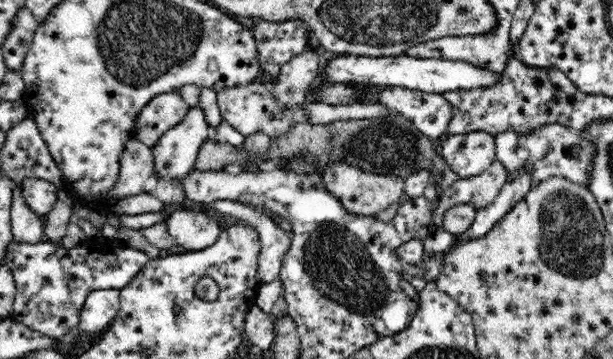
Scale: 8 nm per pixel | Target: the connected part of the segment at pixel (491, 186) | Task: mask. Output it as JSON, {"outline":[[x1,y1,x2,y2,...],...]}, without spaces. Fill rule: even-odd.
{"outline":[[496,160,484,173,473,178,460,178,448,189,441,190,434,208,436,228,443,227,444,213,454,205,471,203,478,210,488,207,506,183,507,175,506,168]]}

